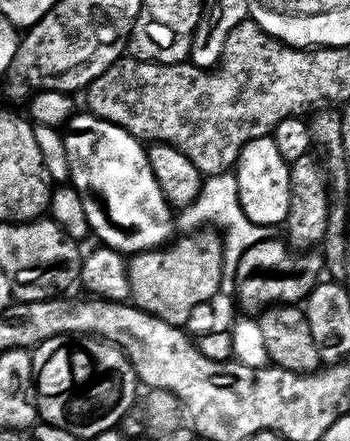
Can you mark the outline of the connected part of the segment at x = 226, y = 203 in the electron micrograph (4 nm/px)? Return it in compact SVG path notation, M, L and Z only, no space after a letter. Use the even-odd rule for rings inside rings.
M221 173L218 176L208 177L204 181L203 190L198 200L188 208L182 209L177 220L180 231L191 234L206 228L213 227L223 235L225 241L225 268L224 287L232 287L236 283L236 274L243 254L253 245L261 241L272 239L272 229L260 227L247 218L239 198L239 186L236 173Z

